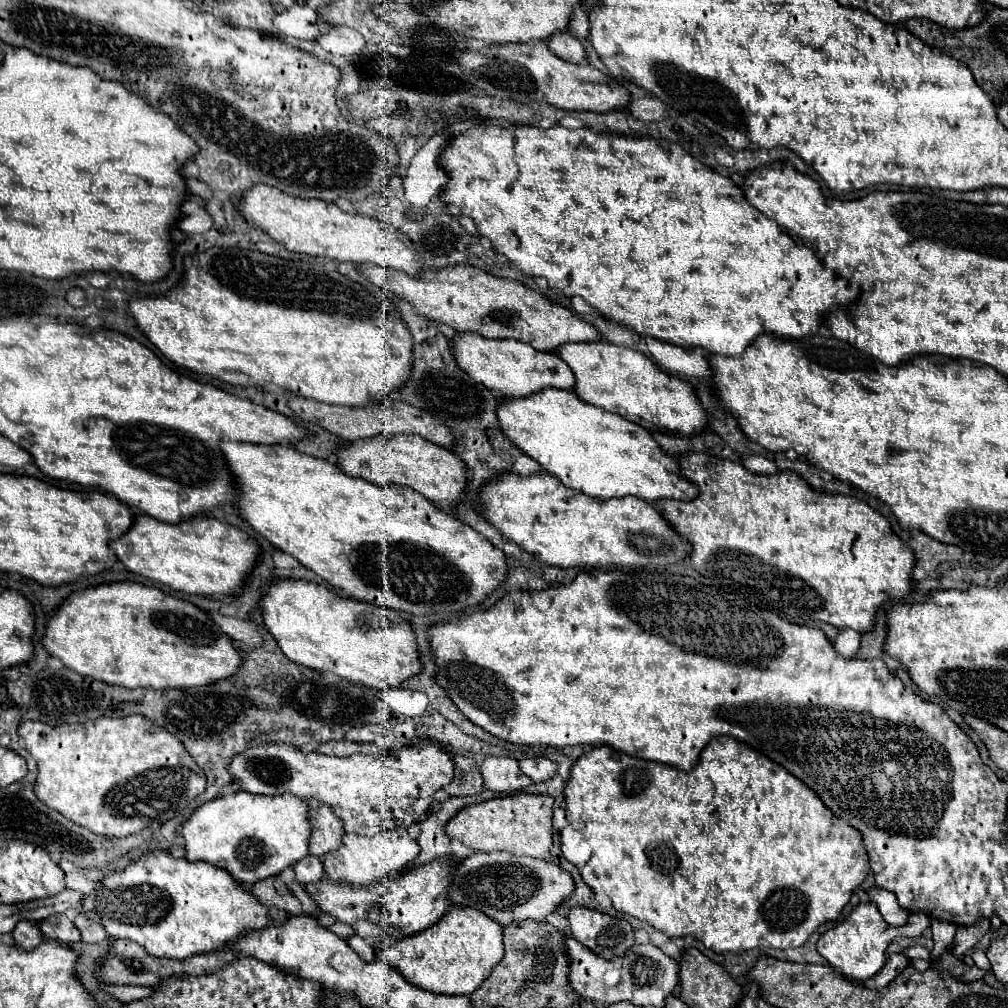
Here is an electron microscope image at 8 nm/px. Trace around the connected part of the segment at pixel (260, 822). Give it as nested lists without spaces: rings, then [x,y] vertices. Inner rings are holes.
[[[239,791],[203,803],[183,823],[189,861],[207,861],[229,871],[241,883],[275,877],[309,855],[311,819],[309,805],[293,795],[253,795]]]

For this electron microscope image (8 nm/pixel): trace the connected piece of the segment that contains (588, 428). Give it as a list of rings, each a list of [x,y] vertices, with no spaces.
[[[547,387],[543,391],[537,391],[535,395],[527,397],[513,397],[503,399],[495,415],[499,419],[501,433],[527,457],[535,459],[541,469],[549,475],[555,475],[565,487],[571,487],[573,491],[585,493],[589,497],[597,499],[611,499],[611,497],[639,497],[645,501],[659,501],[659,499],[681,499],[689,501],[695,497],[695,487],[681,479],[677,461],[669,455],[665,455],[651,433],[643,429],[641,425],[635,425],[621,415],[607,413],[603,409],[591,407],[587,403],[581,403],[575,393]]]

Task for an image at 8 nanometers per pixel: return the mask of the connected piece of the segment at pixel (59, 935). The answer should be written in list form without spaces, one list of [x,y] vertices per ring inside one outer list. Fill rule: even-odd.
[[[53,915],[51,919],[45,919],[43,923],[39,923],[39,927],[41,927],[43,935],[49,939],[57,939],[63,943],[81,941],[79,929],[73,925],[73,921],[67,915]]]

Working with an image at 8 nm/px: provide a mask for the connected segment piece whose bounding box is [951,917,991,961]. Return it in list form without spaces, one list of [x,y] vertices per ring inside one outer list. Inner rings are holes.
[[[981,917],[977,919],[973,925],[959,925],[957,927],[957,935],[955,935],[955,941],[953,941],[953,947],[951,947],[951,955],[955,959],[963,959],[963,955],[973,949],[977,945],[977,941],[989,931],[989,919]]]

